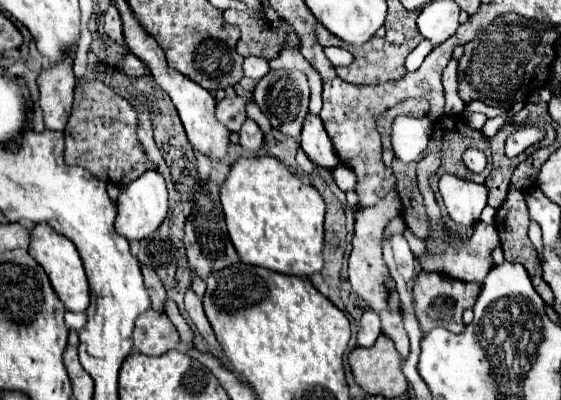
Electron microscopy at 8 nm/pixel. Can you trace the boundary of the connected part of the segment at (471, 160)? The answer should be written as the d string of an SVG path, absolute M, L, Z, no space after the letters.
M467 149L467 151L463 153L463 161L465 161L465 165L467 165L471 171L483 171L485 165L487 165L485 155L483 155L481 151L477 151L477 149Z

